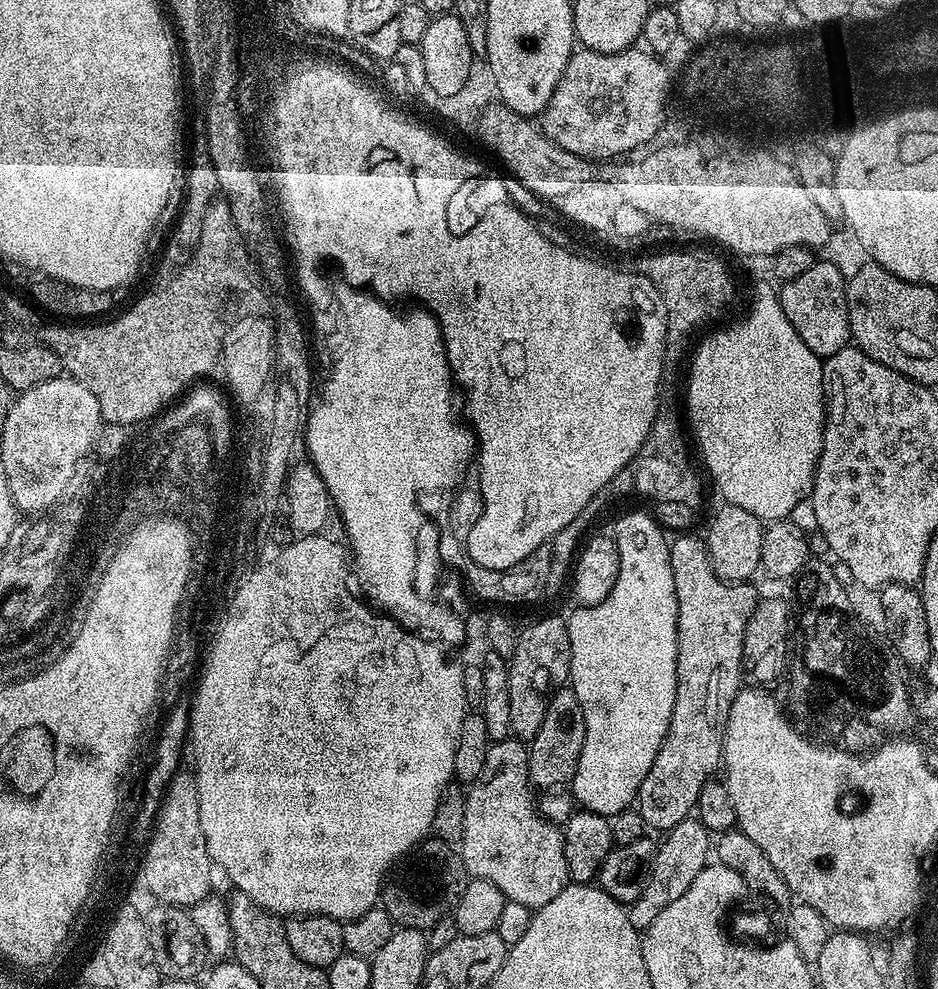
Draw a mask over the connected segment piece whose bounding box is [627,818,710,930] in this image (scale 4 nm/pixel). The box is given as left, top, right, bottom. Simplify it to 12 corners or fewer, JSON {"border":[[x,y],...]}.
{"border":[[698,818],[678,822],[655,849],[630,922],[648,928],[690,890],[710,860]]}

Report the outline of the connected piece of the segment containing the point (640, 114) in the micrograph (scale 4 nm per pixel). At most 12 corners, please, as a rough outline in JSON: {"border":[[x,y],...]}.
{"border":[[573,51],[544,132],[617,158],[665,127],[672,72]]}

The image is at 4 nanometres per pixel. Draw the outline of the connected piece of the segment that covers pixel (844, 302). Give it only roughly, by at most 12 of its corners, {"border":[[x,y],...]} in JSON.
{"border":[[814,262],[778,295],[816,356],[849,343],[839,263]]}

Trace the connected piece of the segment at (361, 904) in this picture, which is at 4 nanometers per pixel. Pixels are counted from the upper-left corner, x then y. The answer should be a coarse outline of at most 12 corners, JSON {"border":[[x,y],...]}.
{"border":[[257,563],[190,735],[212,863],[347,922],[431,833],[439,643]]}

